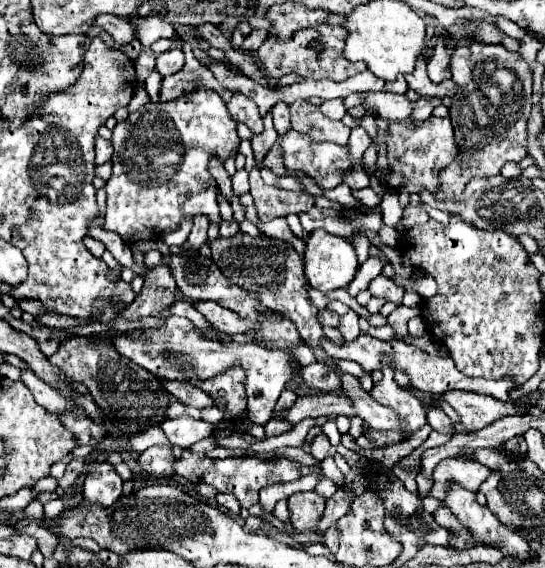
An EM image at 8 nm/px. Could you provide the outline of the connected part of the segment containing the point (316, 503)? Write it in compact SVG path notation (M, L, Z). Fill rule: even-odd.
M295 493L289 497L289 511L291 511L291 523L295 527L295 537L297 543L323 543L321 533L317 533L317 523L323 515L325 509L325 499L315 493Z

